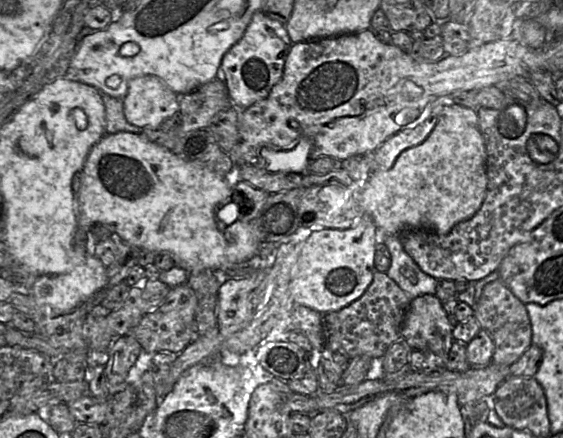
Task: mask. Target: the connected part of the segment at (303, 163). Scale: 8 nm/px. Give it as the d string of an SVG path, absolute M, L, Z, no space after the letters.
M308 140L301 141L290 151L275 151L266 146L260 148L260 156L265 162L263 170L267 172L310 170L311 154Z

